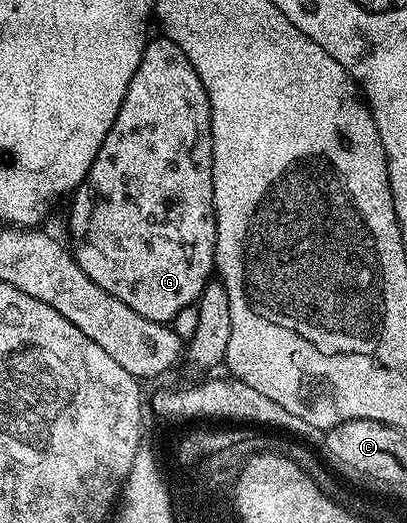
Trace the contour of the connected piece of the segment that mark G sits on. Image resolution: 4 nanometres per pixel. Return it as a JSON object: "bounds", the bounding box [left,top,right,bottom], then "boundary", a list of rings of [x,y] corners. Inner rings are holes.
{"bounds":[69,35,217,322],"boundary":[[[157,35],[146,40],[145,50],[141,56],[139,67],[127,87],[127,95],[119,107],[119,115],[115,115],[115,123],[111,123],[111,131],[107,131],[107,139],[103,139],[103,147],[99,147],[99,155],[95,155],[95,163],[86,175],[84,182],[77,186],[72,194],[73,210],[69,213],[69,237],[73,258],[87,271],[103,291],[114,293],[131,311],[139,311],[152,321],[172,322],[173,317],[188,305],[200,298],[201,292],[209,284],[215,273],[217,256],[217,220],[213,206],[213,136],[211,135],[211,107],[207,99],[207,91],[203,83],[199,83],[199,75],[195,75],[195,67],[179,51],[179,47],[170,37]]]}

